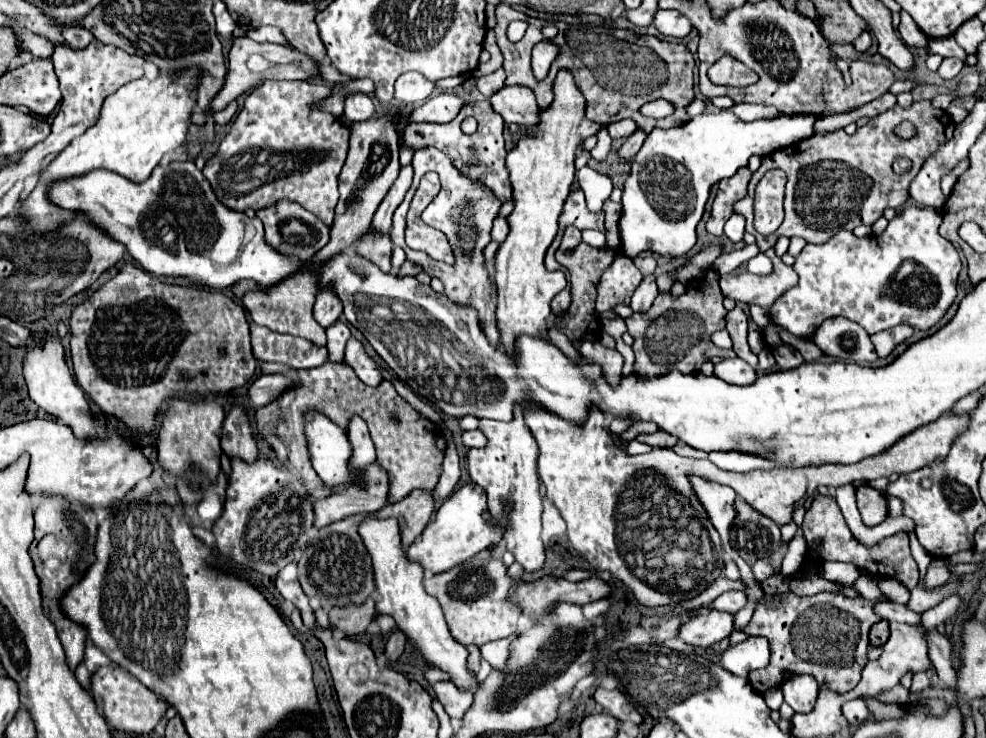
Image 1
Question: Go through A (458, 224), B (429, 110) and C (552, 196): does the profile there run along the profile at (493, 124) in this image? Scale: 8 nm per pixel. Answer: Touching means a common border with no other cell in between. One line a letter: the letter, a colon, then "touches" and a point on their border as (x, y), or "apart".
A: touches (461, 172)
B: touches (436, 122)
C: touches (508, 175)

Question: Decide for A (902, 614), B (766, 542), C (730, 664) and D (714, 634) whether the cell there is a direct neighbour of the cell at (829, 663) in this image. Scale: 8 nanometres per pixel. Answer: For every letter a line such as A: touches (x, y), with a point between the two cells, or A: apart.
A: touches (875, 612)
B: apart
C: touches (769, 656)
D: touches (750, 619)

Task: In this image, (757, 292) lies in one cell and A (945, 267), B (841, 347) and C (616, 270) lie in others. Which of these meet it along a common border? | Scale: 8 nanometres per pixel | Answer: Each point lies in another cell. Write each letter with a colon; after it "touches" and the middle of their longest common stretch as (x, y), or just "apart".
A: touches (789, 288)
B: apart
C: apart

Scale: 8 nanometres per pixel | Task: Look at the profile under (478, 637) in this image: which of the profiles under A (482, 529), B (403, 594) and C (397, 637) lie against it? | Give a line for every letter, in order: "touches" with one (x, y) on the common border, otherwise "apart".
A: touches (456, 565)
B: touches (443, 613)
C: apart

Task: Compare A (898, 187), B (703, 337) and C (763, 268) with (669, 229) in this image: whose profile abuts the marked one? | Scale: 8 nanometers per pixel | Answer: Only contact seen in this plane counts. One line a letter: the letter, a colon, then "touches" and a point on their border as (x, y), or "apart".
A: touches (788, 145)
B: apart
C: apart

